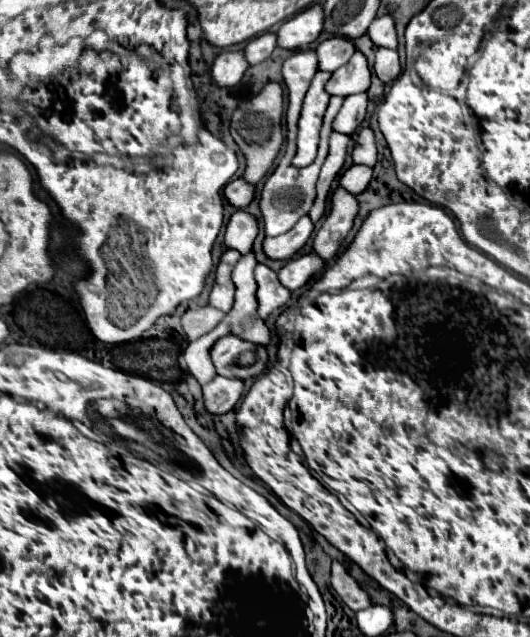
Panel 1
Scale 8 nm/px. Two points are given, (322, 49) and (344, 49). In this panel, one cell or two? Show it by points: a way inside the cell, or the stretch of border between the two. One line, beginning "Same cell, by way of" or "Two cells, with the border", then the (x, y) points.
Same cell, by way of (333, 51)

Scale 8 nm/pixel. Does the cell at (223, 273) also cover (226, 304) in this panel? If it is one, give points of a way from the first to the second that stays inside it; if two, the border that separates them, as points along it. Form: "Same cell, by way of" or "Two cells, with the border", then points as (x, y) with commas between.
Same cell, by way of (227, 289)

